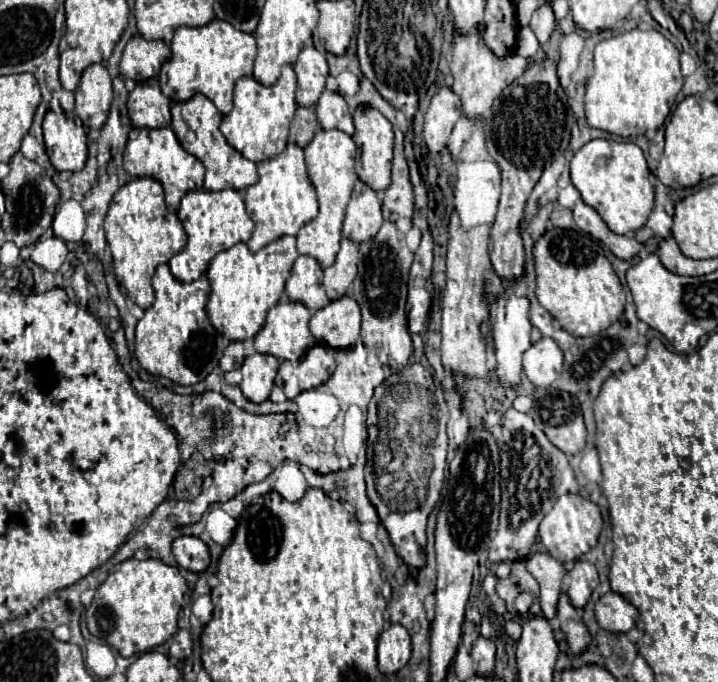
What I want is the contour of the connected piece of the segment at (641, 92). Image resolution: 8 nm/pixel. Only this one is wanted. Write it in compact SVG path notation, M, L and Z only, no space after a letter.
M635 28L595 46L595 70L587 80L585 116L591 128L623 138L639 136L665 124L681 88L679 50L657 30Z

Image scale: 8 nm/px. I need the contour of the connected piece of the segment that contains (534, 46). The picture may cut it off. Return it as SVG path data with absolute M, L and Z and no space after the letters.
M523 26L517 34L517 46L515 46L515 52L523 58L531 58L535 52L539 50L539 42L533 34L533 30L529 26Z

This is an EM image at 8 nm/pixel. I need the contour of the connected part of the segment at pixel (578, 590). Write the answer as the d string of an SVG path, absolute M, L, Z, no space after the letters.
M577 560L573 570L569 572L571 576L571 584L569 584L569 598L571 604L575 608L583 608L593 592L593 588L599 584L599 576L597 576L597 568L591 562L585 560Z

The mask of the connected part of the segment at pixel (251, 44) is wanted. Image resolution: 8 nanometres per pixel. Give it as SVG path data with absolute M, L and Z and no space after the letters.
M213 18L203 28L177 28L171 40L171 58L163 64L159 72L161 92L171 100L189 100L195 92L205 94L221 114L233 108L233 88L237 78L253 72L253 60L257 56L255 36L235 30L229 22Z

